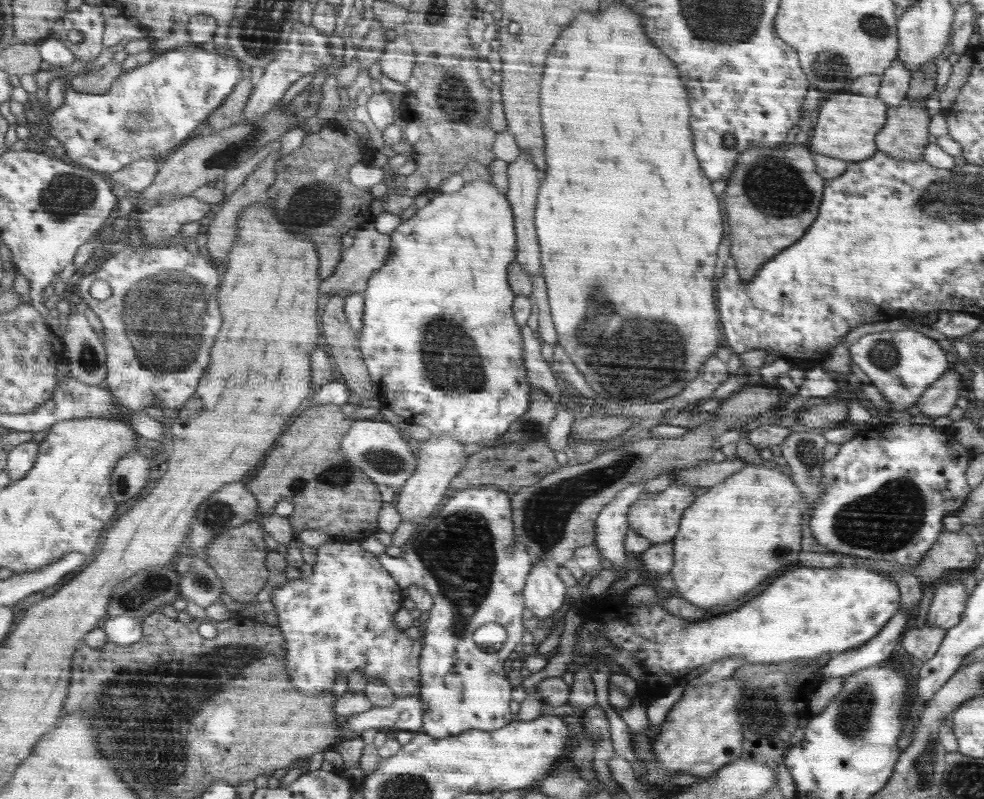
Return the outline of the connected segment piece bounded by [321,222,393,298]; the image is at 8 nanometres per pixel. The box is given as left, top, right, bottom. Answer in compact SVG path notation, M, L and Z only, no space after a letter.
M366 222L360 226L354 234L352 246L347 248L343 254L343 260L338 264L333 276L324 280L323 292L321 297L331 295L346 295L348 293L363 293L366 291L369 280L376 271L384 267L384 263L391 256L393 242L390 233L381 233L379 230L372 228L372 222Z

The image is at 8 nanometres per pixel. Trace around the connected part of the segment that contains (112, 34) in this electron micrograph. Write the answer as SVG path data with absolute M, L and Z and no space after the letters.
M118 15L107 19L104 44L106 47L124 45L136 39L148 39L151 35L151 30L138 18Z

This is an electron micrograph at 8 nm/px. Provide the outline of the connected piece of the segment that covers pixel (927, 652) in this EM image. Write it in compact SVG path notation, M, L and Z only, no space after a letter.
M925 622L921 628L914 627L903 632L902 648L914 661L923 663L936 654L946 636L946 629L932 628Z

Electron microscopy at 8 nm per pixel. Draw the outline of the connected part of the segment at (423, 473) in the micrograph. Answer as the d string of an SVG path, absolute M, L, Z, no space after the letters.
M434 434L432 438L424 438L418 452L418 466L400 488L400 494L396 495L394 502L401 522L412 520L412 522L420 524L428 514L432 514L432 510L442 500L448 484L456 478L456 475L460 474L460 471L464 470L464 466L467 466L469 457L464 453L465 444L466 442L456 440L454 436L448 436L448 434L440 436Z

